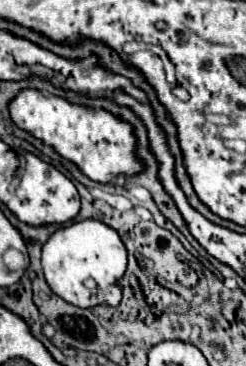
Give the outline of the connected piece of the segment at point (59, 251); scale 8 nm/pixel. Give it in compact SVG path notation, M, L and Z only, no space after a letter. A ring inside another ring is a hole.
M75 221L49 235L42 247L41 267L51 291L67 303L81 309L97 305L117 307L123 295L119 281L127 271L127 249L117 231L103 221Z

